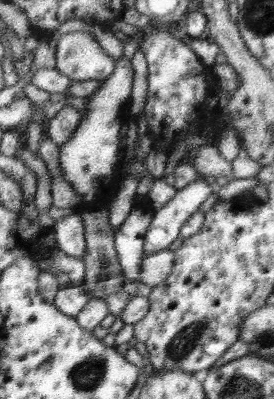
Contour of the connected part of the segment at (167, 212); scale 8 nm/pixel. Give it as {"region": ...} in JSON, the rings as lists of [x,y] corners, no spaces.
{"region":[[[201,176],[184,189],[177,190],[174,197],[155,212],[145,235],[143,257],[148,253],[169,249],[169,245],[178,239],[182,225],[216,191],[217,186],[211,182],[213,179]]]}

